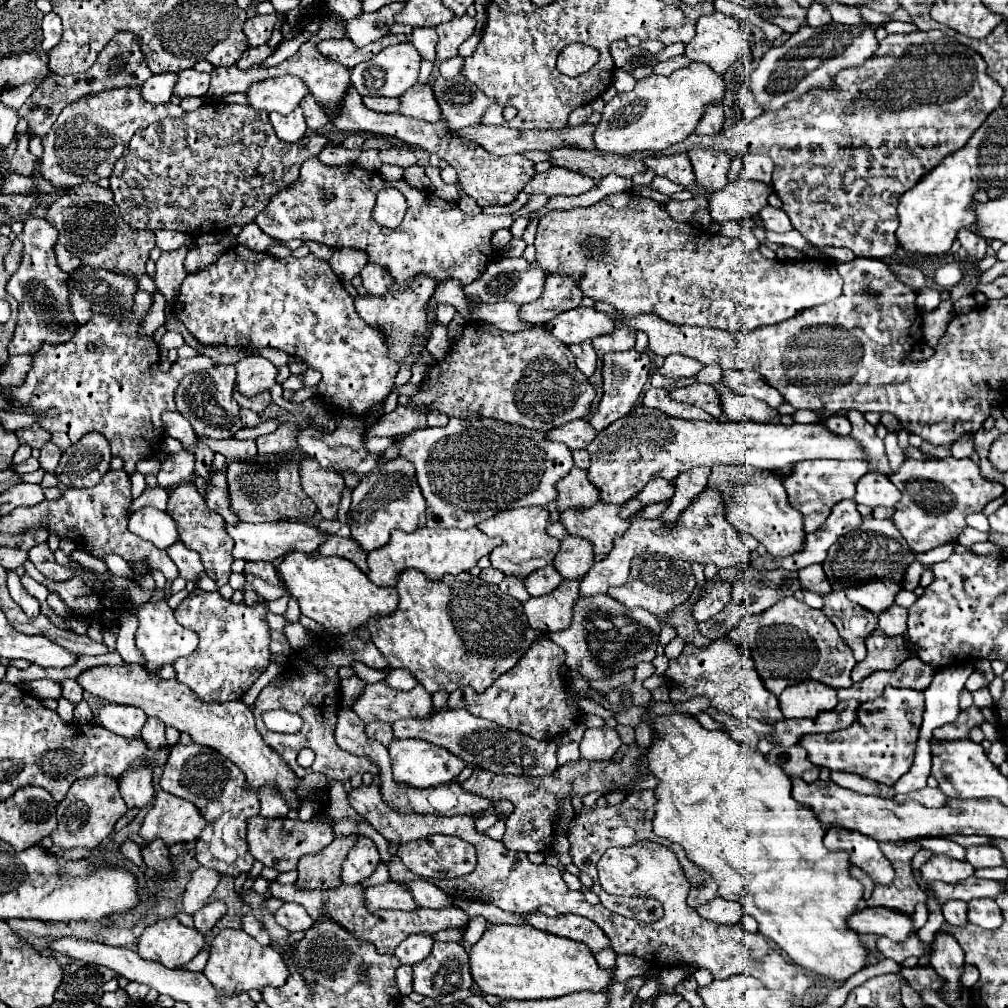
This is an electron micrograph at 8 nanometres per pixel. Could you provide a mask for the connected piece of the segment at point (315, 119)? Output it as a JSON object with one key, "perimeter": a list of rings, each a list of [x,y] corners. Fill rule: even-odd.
{"perimeter":[[[310,93],[300,101],[300,107],[302,107],[302,111],[304,111],[306,125],[308,125],[310,131],[318,131],[322,125],[328,123],[326,113],[322,113],[320,105],[314,101],[314,97],[310,97]]]}

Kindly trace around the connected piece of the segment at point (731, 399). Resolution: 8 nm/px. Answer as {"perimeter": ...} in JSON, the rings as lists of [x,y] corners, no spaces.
{"perimeter":[[[718,381],[712,385],[720,397],[720,405],[724,415],[730,421],[754,421],[754,423],[772,423],[776,421],[776,413],[772,407],[768,407],[764,401],[758,401],[748,395],[738,395],[732,389],[724,385],[724,381]]]}

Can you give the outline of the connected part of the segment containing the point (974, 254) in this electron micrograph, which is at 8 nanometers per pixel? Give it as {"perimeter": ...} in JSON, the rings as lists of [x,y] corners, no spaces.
{"perimeter":[[[960,229],[958,231],[958,241],[968,251],[968,261],[970,263],[978,263],[986,255],[986,249],[988,249],[986,239],[972,233],[970,229]]]}

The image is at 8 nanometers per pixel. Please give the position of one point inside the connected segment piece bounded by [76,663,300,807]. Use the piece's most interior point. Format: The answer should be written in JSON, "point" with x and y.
{"point":[229,728]}

